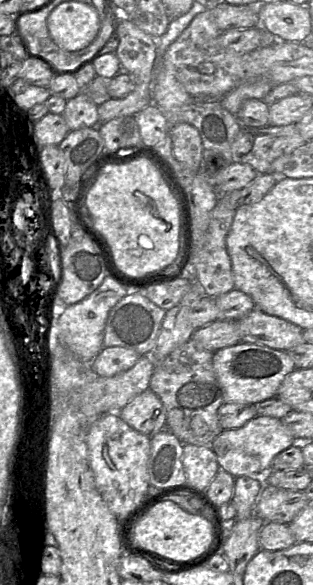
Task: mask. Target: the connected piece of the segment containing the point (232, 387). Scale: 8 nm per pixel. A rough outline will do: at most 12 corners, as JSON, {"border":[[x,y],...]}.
{"border":[[248,342],[215,351],[224,403],[275,397],[296,369],[285,351]]}

